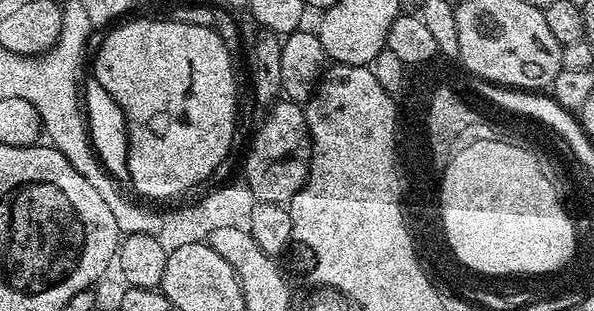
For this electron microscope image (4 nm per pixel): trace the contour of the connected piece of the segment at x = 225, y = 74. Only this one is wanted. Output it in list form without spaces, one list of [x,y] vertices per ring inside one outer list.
[[[166,19],[126,21],[116,24],[110,30],[112,33],[104,39],[95,57],[93,77],[124,112],[128,131],[130,187],[140,193],[140,198],[175,197],[202,181],[206,182],[217,163],[232,152],[237,65],[229,59],[225,43],[221,43],[218,35],[209,31],[209,27],[193,27],[189,23],[173,23]]]

